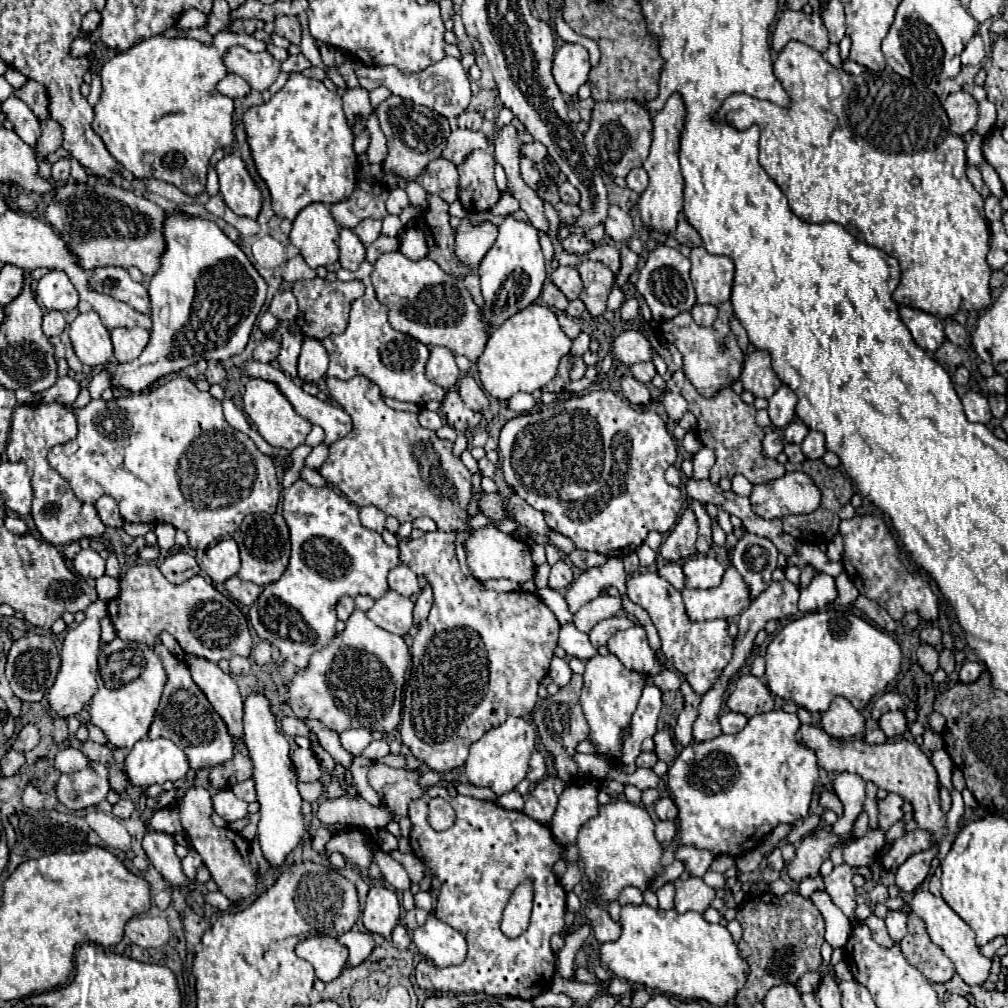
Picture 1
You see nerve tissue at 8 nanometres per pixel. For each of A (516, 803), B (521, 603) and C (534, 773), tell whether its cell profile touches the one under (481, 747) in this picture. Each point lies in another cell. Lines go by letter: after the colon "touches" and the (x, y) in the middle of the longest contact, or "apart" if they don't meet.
A: touches (505, 792)
B: touches (486, 731)
C: touches (528, 763)

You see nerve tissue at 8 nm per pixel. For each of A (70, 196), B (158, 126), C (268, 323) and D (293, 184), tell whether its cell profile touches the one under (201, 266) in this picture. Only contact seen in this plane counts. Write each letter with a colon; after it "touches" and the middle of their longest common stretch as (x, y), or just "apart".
A: touches (163, 250)
B: apart
C: touches (257, 318)
D: apart

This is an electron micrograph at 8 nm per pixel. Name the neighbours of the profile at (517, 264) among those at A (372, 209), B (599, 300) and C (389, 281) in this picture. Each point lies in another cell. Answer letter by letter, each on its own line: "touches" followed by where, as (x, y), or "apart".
A: apart
B: apart
C: touches (485, 319)

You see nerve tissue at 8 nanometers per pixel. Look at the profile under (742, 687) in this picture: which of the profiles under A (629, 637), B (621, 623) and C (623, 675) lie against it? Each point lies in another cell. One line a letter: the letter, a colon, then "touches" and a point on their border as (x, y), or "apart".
A: apart
B: apart
C: apart

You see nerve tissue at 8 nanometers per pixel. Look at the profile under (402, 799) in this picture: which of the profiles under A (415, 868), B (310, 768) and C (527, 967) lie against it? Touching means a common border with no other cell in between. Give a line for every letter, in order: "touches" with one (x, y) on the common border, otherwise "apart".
A: apart
B: apart
C: touches (414, 799)

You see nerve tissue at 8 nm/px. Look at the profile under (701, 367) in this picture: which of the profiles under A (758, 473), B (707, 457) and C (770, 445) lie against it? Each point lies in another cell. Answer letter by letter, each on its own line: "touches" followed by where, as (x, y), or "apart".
A: touches (697, 390)
B: apart
C: apart

